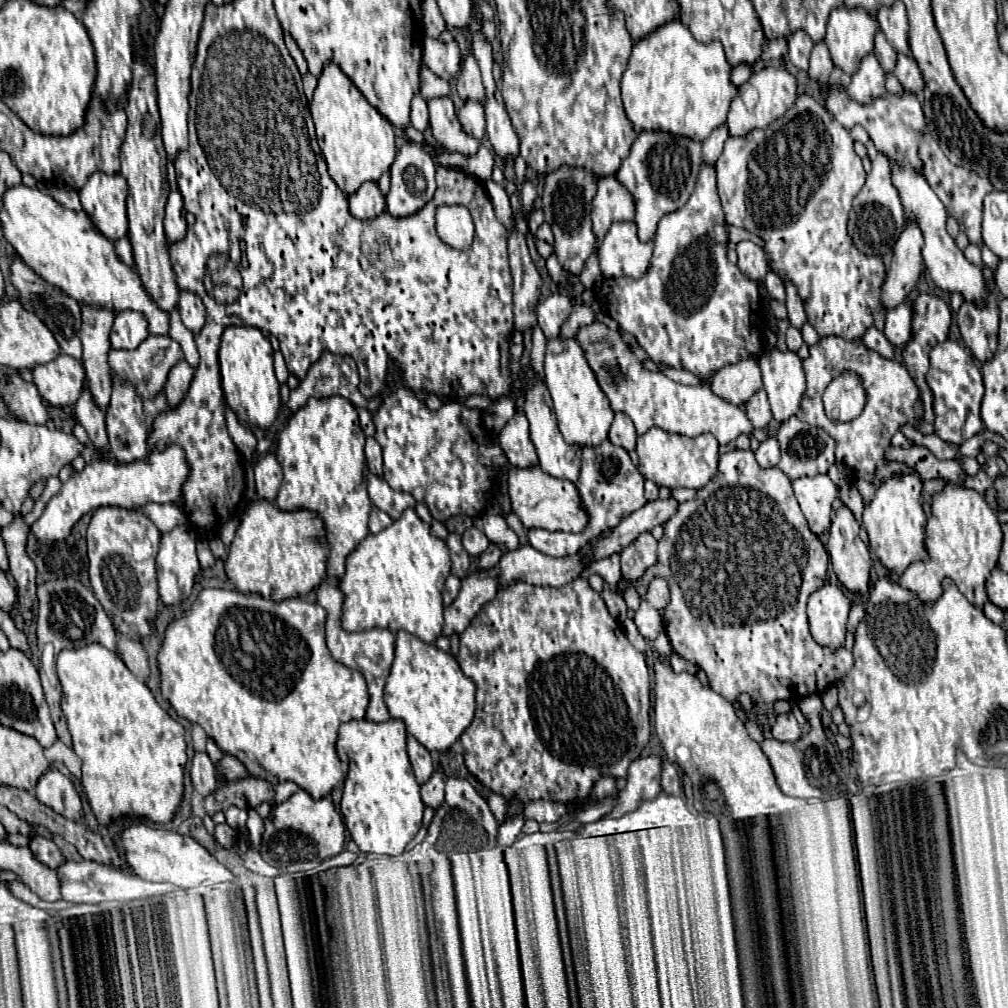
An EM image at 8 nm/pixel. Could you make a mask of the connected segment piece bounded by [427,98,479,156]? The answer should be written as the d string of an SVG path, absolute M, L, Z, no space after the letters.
M433 98L427 104L429 104L431 132L437 144L449 152L473 156L479 148L479 140L471 138L469 134L463 134L451 98Z

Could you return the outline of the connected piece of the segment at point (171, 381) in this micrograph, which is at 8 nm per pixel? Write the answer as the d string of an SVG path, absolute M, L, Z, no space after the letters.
M183 360L183 362L179 362L171 372L169 372L169 378L167 378L167 384L165 384L165 394L167 394L167 402L169 402L169 406L171 408L175 408L181 400L183 400L183 396L187 394L187 390L189 390L189 384L191 384L191 380L193 380L193 374L195 374L195 370Z

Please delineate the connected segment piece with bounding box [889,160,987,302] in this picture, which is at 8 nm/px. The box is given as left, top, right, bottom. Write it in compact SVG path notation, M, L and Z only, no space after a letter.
M889 160L889 162L891 162L891 172L893 172L891 174L891 182L893 182L893 186L899 192L899 198L901 198L903 210L905 210L905 218L909 222L915 222L919 226L923 238L925 238L925 246L921 250L921 256L923 256L925 268L931 274L931 280L935 282L937 288L941 288L945 292L961 292L965 300L979 302L987 294L983 272L981 272L979 266L973 266L971 262L965 260L965 256L957 248L955 240L947 234L947 230L945 230L947 212L945 212L943 202L937 198L937 194L931 190L927 180L917 170L901 166L895 160Z

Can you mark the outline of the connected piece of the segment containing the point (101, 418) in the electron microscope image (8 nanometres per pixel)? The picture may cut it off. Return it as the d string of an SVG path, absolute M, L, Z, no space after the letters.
M87 382L83 384L83 394L75 404L75 414L79 424L87 430L91 442L99 448L107 448L107 432L105 432L105 412L91 402L91 394L87 394Z

